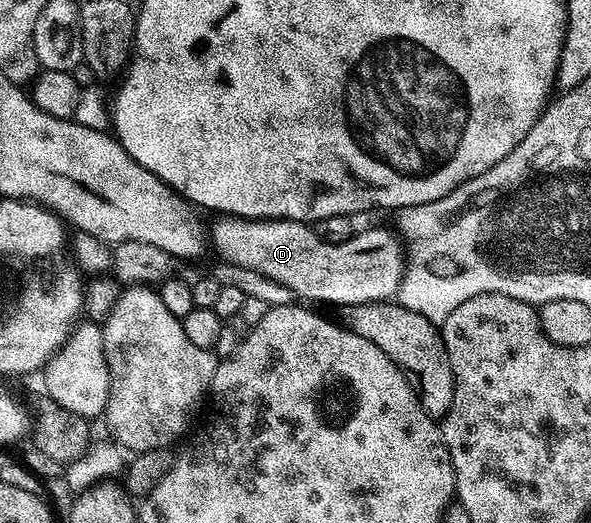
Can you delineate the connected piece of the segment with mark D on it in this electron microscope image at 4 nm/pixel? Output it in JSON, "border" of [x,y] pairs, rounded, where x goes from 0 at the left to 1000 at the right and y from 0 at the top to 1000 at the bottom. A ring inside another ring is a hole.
{"border":[[[371,413],[364,430],[357,428],[352,438],[352,461],[357,470],[369,474],[369,484],[376,489],[377,501],[404,507],[406,511],[420,511],[420,518],[433,518],[440,526],[447,526],[453,533],[464,533],[467,541],[481,541],[481,549],[487,549],[497,558],[499,570],[509,572],[513,577],[547,576],[552,583],[579,583],[577,587],[591,587],[596,583],[631,583],[635,579],[653,579],[672,562],[677,541],[680,539],[680,516],[684,512],[684,491],[677,482],[677,461],[665,444],[660,446],[653,438],[613,438],[607,436],[597,453],[591,453],[582,465],[555,465],[545,461],[533,449],[530,436],[523,428],[508,423],[423,423],[416,415],[384,415]]]}

